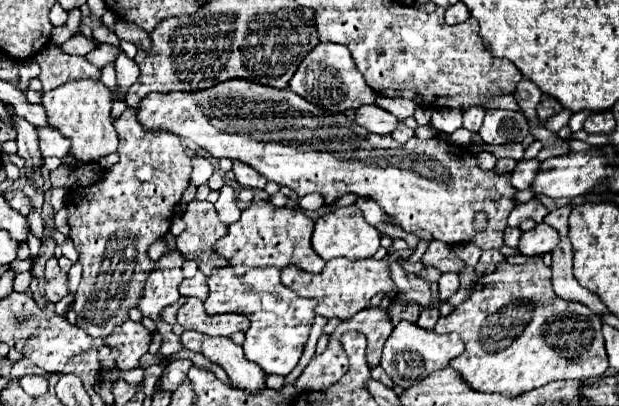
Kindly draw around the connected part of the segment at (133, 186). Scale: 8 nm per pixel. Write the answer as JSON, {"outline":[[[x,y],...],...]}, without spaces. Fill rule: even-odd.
{"outline":[[[127,108],[123,116],[115,120],[115,130],[119,132],[119,164],[109,168],[105,180],[99,182],[99,192],[95,192],[95,184],[89,188],[75,188],[67,200],[71,226],[69,236],[79,252],[79,262],[83,264],[83,278],[75,294],[73,310],[77,312],[77,326],[93,338],[107,338],[119,324],[123,324],[123,320],[129,318],[129,308],[139,304],[145,280],[151,268],[155,268],[155,262],[147,256],[147,248],[169,232],[175,206],[179,204],[193,170],[191,158],[185,154],[181,140],[169,132],[147,132],[135,120],[135,108]]]}

